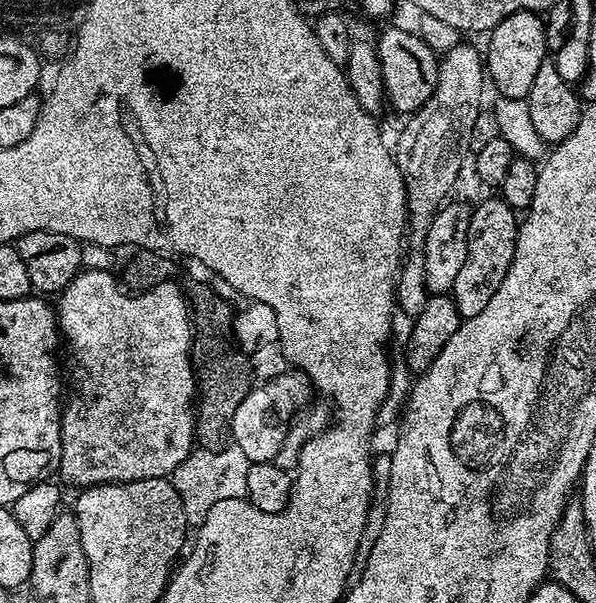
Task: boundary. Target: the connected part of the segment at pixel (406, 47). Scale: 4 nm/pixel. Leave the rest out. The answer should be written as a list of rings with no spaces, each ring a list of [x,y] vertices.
[[[387,29],[380,35],[375,45],[379,56],[379,70],[383,76],[383,87],[389,98],[389,105],[402,115],[410,115],[419,110],[433,95],[439,78],[440,58],[418,37],[407,29]]]

